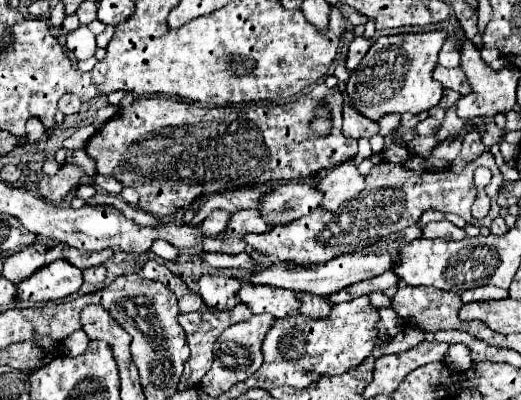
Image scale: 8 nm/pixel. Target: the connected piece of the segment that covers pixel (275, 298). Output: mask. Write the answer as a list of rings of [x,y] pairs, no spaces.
[[[241,284],[239,300],[249,306],[253,314],[271,314],[275,318],[287,318],[297,308],[299,302],[295,298],[295,292],[275,288],[275,286],[255,286],[255,284]]]

